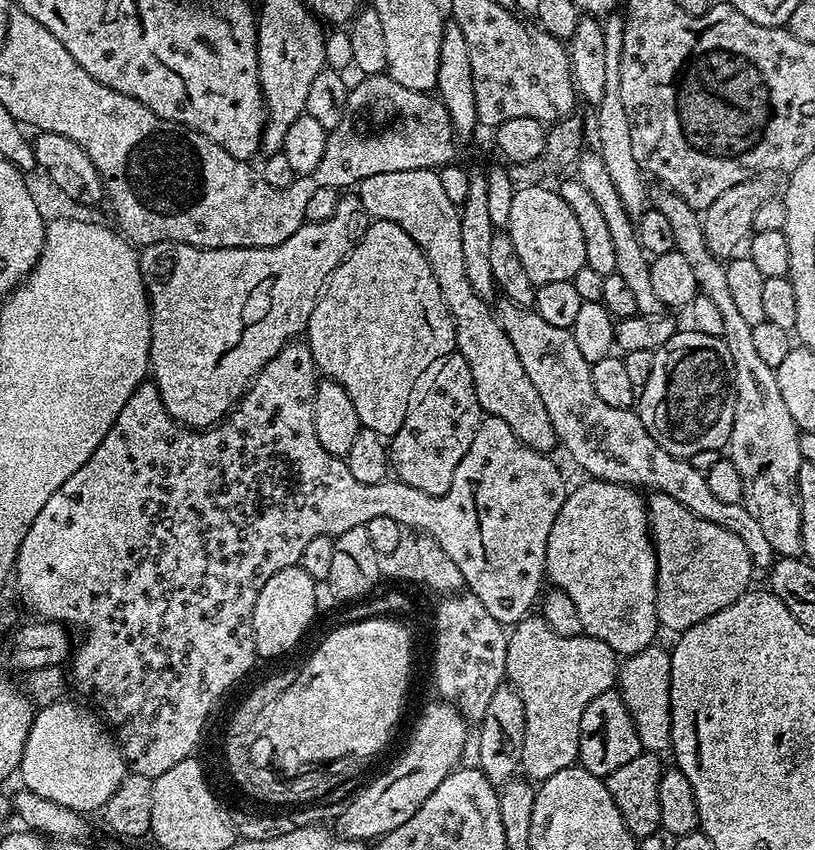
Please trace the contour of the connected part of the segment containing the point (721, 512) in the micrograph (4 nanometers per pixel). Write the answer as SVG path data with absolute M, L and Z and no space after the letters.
M501 299L499 304L500 325L506 330L510 342L514 342L522 370L526 370L530 382L534 382L534 390L538 390L542 403L546 405L546 414L550 414L550 422L554 422L559 447L564 447L572 455L573 462L588 472L584 474L593 480L670 494L670 498L682 502L682 506L689 508L698 518L714 522L730 530L730 534L738 534L746 550L750 550L754 557L755 567L771 569L774 553L770 542L743 503L721 502L714 498L707 475L696 470L688 458L672 456L662 450L662 446L650 438L646 426L642 426L639 415L632 408L615 408L598 398L592 381L592 365L582 358L569 329L550 326L550 322L544 321L532 308L511 304L508 299Z

